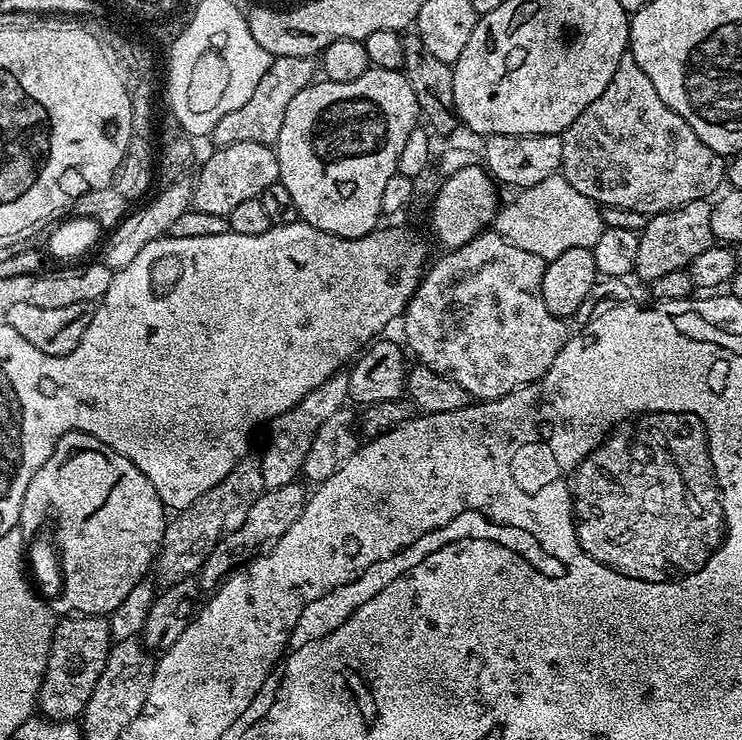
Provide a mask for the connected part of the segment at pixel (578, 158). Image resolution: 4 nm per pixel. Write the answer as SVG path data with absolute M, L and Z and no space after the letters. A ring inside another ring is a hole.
M625 54L620 59L620 65L614 70L614 78L570 122L570 126L559 133L562 142L562 162L560 172L586 198L590 198L594 203L605 208L622 207L626 210L638 211L644 216L656 216L659 212L674 210L686 202L695 200L708 200L711 192L721 191L720 183L726 180L726 160L719 156L686 122L686 118L679 116L662 98L658 98L658 90L654 90L654 82L650 82L650 77L634 62L630 54Z

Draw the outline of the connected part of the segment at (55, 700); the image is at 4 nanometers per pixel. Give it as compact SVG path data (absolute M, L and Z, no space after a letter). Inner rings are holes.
M69 615L52 629L50 654L40 687L38 708L49 720L71 720L83 717L86 702L98 686L98 678L106 666L108 652L114 643L108 620L103 616Z

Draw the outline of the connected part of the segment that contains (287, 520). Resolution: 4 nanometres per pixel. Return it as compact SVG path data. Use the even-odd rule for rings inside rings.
M297 482L281 488L270 488L261 494L254 502L254 506L247 511L242 526L233 533L226 534L210 550L209 556L206 557L198 573L198 583L201 589L219 588L225 577L235 572L236 569L244 567L252 560L274 550L274 546L278 546L282 534L286 534L286 530L290 530L290 526L294 526L294 522L298 522L298 514L302 514L302 510L308 504L310 492L309 489L304 489L302 484Z

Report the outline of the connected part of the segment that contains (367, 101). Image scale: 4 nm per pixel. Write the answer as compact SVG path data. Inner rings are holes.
M369 67L368 72L362 74L362 78L354 78L354 82L330 82L321 79L319 82L309 84L298 94L294 94L294 102L290 102L290 106L286 106L286 118L282 118L282 130L278 134L274 147L278 158L278 166L280 167L279 183L284 185L289 192L299 219L326 234L334 234L351 240L362 238L368 232L376 231L382 220L380 208L386 182L389 181L391 175L397 173L398 154L402 154L402 146L406 143L406 137L410 134L410 130L418 127L420 119L420 107L414 98L414 90L410 90L410 82L403 71L400 70L382 70L381 68Z

